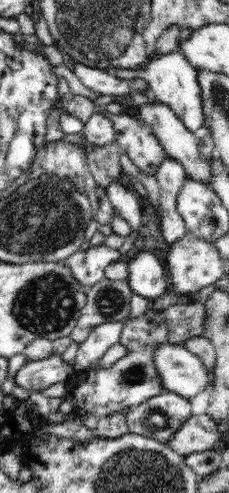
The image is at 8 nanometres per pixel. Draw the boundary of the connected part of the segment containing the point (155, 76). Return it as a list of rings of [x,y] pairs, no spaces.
[[[178,51],[161,53],[147,70],[130,71],[130,69],[120,69],[120,71],[116,71],[115,75],[126,79],[141,78],[146,80],[150,84],[152,91],[154,91],[156,99],[171,107],[190,130],[198,129],[203,125],[196,70],[182,53]]]

